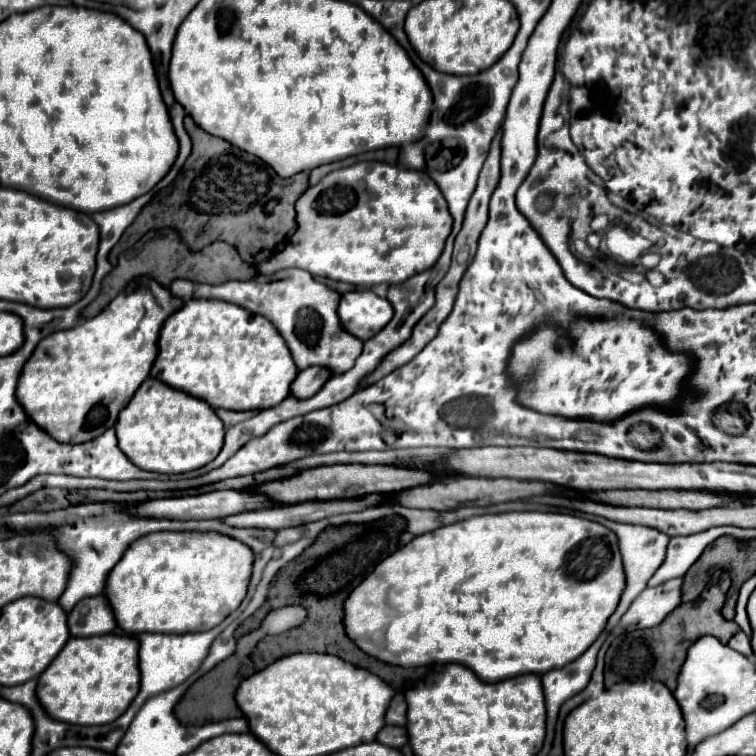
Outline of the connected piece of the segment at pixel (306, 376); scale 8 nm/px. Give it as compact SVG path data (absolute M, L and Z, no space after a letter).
M313 366L313 368L305 368L297 374L295 382L293 382L293 390L291 394L297 398L309 398L313 396L327 380L331 378L331 370L321 368L321 366Z

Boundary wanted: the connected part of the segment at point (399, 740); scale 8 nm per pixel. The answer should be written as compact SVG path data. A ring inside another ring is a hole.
M383 726L381 732L377 734L377 742L393 748L401 748L409 742L407 728L405 726Z

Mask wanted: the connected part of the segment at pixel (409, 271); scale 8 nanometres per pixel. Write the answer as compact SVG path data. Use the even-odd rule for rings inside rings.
M359 162L349 168L333 170L319 184L311 186L295 204L297 232L287 246L257 266L259 274L273 274L281 268L303 268L313 276L341 280L349 284L401 284L407 278L429 270L441 256L451 232L453 218L437 184L419 170L405 170L387 162Z

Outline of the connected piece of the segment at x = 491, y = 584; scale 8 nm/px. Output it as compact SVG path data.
M503 512L503 514L483 514L473 516L455 524L441 526L433 532L421 534L405 544L401 550L385 558L375 566L375 570L349 594L345 600L345 628L349 638L367 654L397 666L425 666L433 662L457 662L471 668L485 682L499 682L505 678L521 676L521 674L545 674L549 670L561 668L573 660L577 660L603 632L609 616L617 610L621 594L625 590L625 572L621 564L619 540L617 536L601 526L599 522L591 522L571 514L559 512Z

